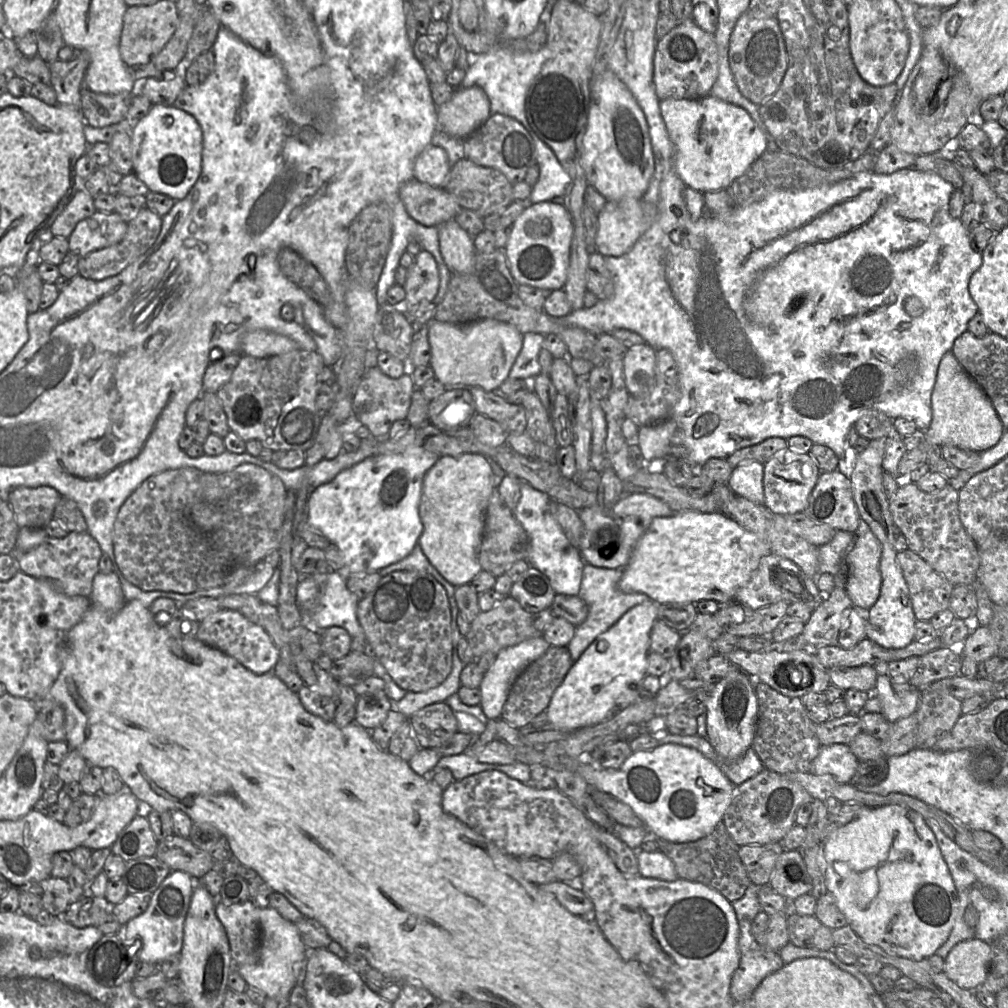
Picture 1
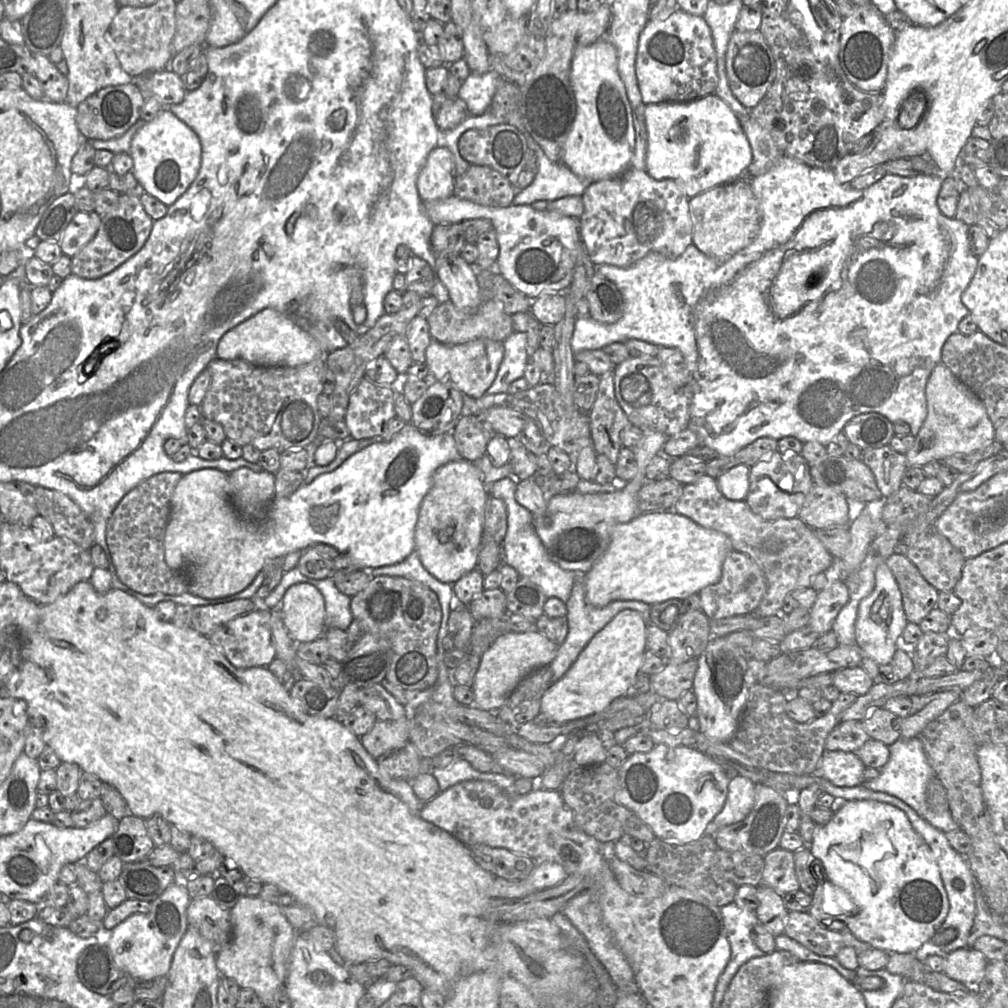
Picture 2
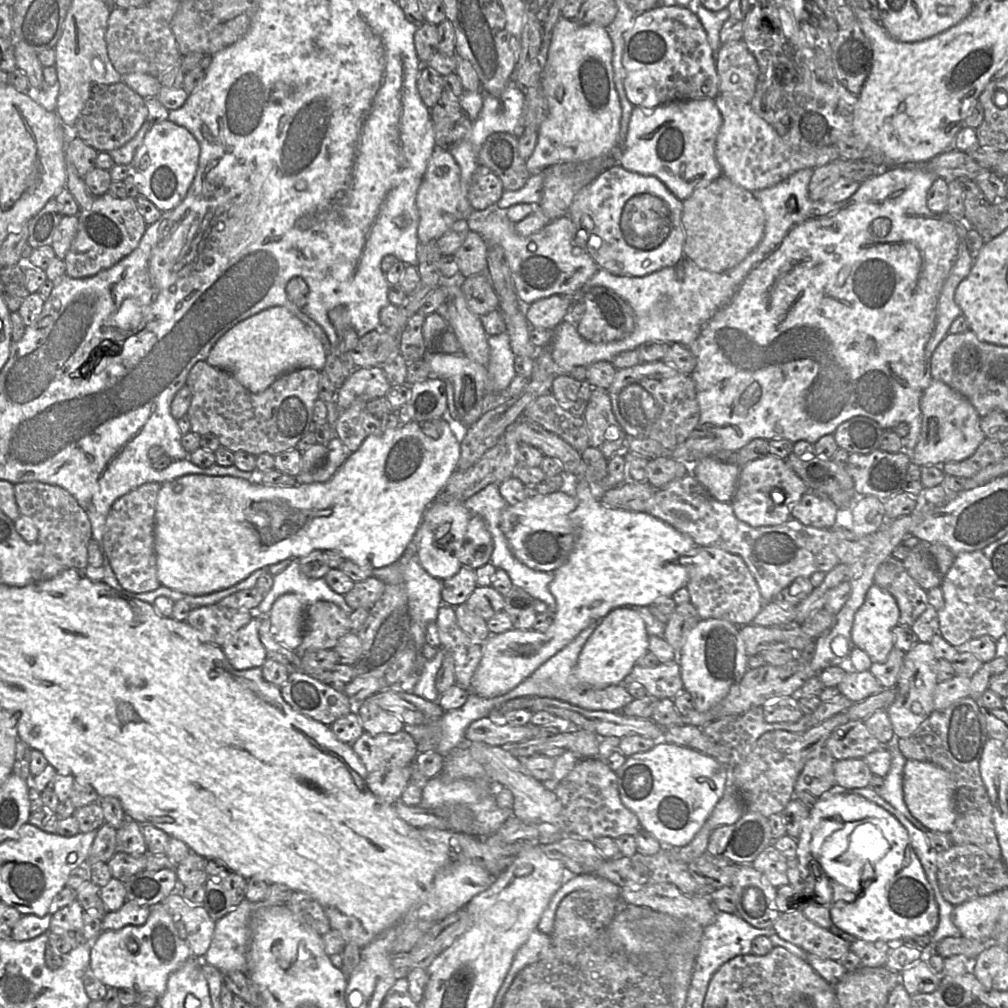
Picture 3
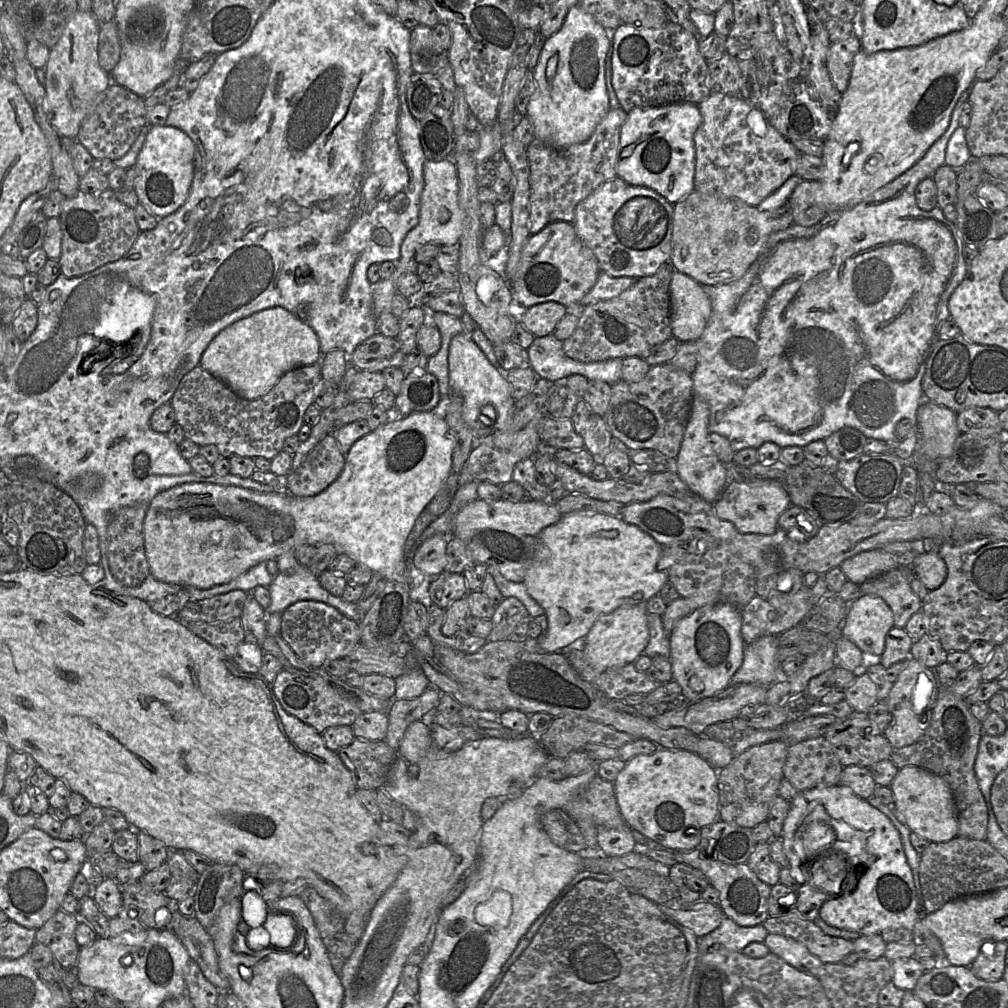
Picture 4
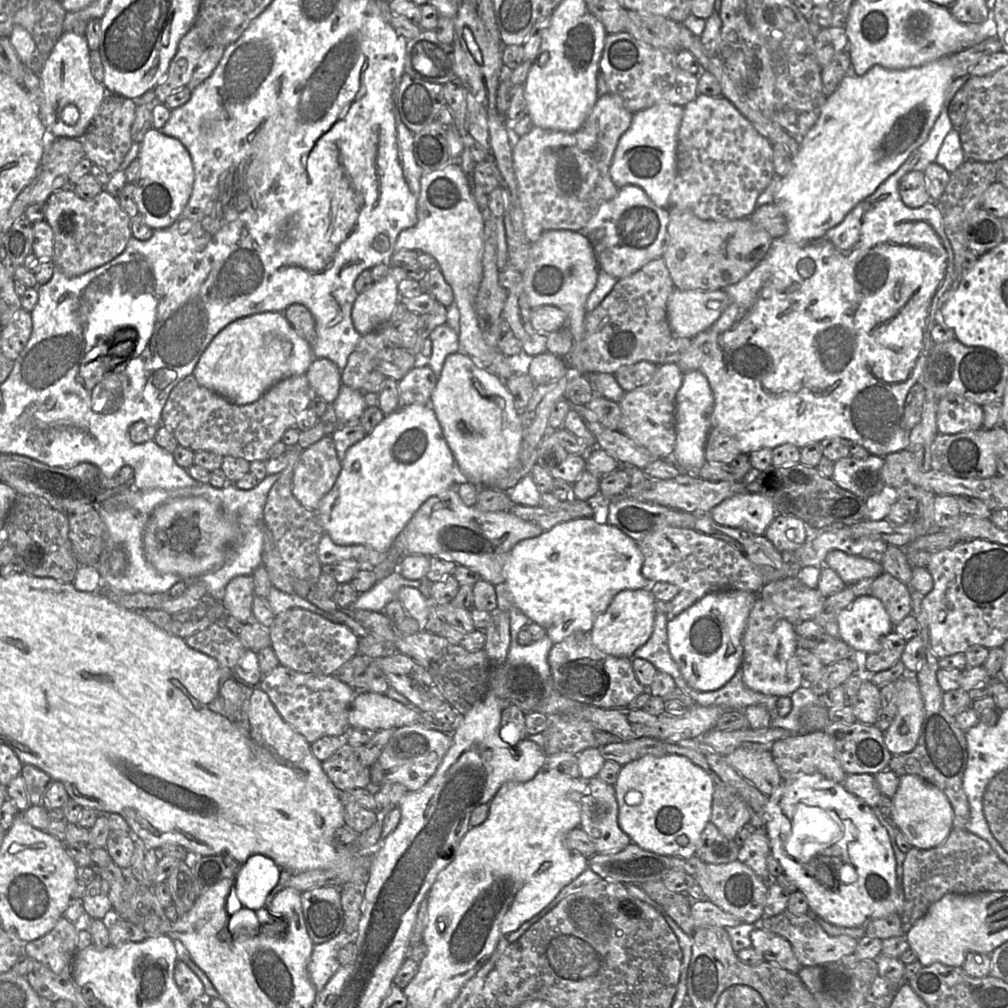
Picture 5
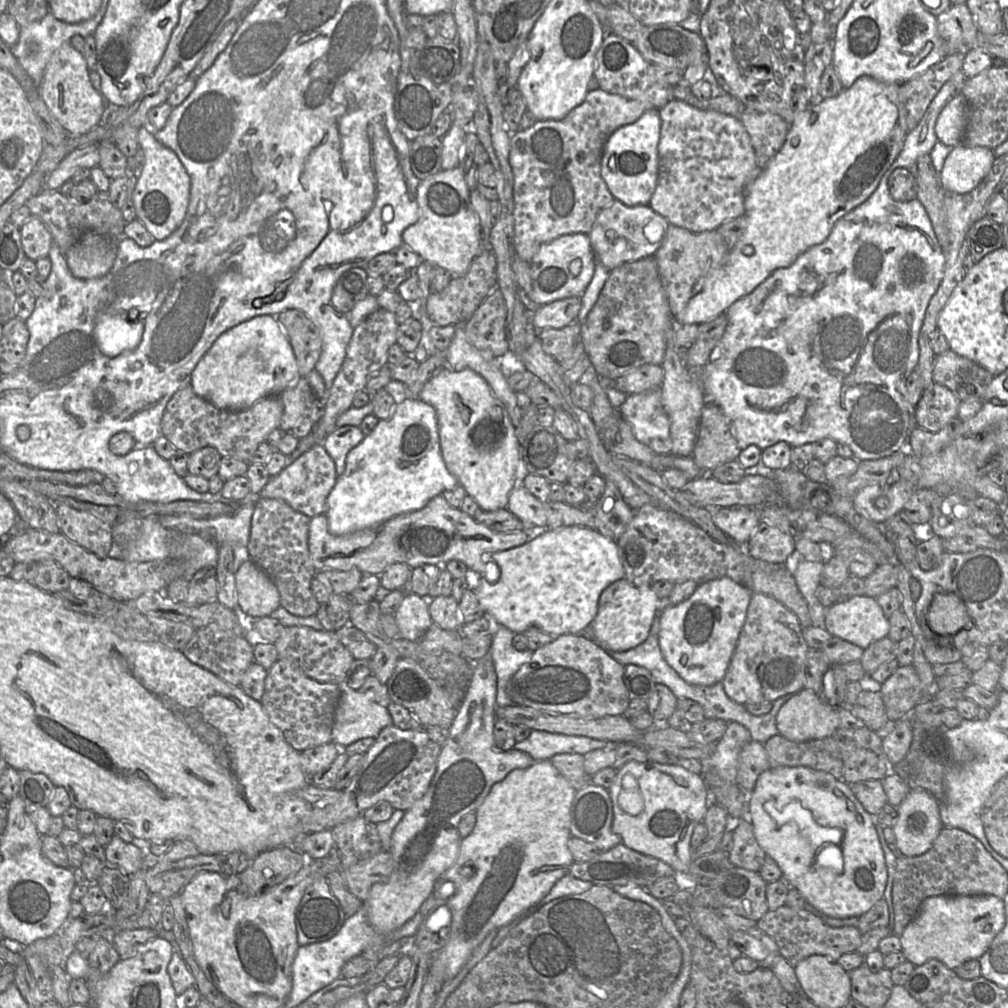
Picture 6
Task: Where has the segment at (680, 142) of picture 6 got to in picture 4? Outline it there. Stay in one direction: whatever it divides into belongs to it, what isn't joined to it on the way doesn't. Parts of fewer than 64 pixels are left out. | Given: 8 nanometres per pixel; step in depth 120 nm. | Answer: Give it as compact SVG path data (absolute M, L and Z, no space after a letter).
M711 93L698 108L702 123L694 134L695 190L757 206L794 174L800 152L741 95Z

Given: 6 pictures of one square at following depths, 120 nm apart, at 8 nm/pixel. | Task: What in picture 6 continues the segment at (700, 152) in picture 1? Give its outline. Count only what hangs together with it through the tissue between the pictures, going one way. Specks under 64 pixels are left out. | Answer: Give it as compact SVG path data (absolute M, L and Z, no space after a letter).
M649 109L634 123L618 128L603 151L601 176L616 200L627 206L648 205L658 179L659 109Z

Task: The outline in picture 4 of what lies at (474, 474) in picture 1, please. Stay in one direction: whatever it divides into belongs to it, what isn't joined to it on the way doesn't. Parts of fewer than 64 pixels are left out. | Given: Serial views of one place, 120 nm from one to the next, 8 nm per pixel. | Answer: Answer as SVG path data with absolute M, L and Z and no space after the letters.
M437 533L426 540L414 554L412 566L430 578L443 573L447 564L446 549L450 538L449 533Z

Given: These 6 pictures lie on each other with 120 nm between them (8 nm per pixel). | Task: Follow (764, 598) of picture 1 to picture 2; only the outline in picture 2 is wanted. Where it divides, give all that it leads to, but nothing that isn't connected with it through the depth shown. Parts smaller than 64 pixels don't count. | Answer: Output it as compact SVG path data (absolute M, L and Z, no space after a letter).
M730 551L722 565L722 574L718 582L703 588L699 593L701 611L709 620L746 615L756 612L767 589L763 572L747 554Z

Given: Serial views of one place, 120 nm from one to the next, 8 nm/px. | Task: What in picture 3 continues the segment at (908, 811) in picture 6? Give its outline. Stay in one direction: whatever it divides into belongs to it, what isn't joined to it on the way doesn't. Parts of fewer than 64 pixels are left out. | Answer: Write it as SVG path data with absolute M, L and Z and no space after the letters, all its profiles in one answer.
M907 760L903 771L904 802L914 818L929 831L950 833L956 820L955 783L942 768L916 760Z

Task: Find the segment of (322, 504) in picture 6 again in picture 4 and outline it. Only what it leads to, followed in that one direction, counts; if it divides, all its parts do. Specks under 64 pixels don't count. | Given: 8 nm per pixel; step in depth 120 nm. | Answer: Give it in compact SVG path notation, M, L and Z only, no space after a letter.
M333 435L322 439L303 459L296 470L285 477L288 492L296 497L312 497L327 489L341 474L345 464L345 455Z

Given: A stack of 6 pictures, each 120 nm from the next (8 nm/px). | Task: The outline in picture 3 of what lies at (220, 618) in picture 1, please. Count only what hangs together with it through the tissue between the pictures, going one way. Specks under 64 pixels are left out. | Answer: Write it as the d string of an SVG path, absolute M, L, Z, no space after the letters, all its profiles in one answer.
M254 613L251 620L220 646L229 663L236 670L261 668L267 659L265 647L259 638L261 618Z

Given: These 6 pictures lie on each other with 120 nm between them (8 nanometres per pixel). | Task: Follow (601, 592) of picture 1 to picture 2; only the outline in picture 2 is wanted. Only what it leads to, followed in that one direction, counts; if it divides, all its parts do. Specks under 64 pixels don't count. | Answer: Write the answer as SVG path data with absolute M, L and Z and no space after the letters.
M575 572L576 579L573 585L571 596L566 603L568 621L568 634L565 641L558 646L557 656L549 665L552 670L553 682L560 680L576 661L580 653L591 641L591 639L603 629L620 611L632 609L638 611L647 621L651 606L645 602L635 600L617 600L604 607L594 607L586 601L585 597L585 573Z

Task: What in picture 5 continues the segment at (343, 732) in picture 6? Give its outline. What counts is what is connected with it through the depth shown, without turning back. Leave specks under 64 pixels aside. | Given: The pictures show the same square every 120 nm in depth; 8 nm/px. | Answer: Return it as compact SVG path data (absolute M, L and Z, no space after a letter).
M373 692L357 693L349 712L350 728L365 728L373 731L396 729L415 724L420 711L409 708Z

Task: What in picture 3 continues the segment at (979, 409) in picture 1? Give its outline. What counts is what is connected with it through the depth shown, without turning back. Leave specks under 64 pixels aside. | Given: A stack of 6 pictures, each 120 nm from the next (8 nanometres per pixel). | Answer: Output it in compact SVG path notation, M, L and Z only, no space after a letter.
M933 380L925 390L920 408L922 428L915 448L909 452L910 460L919 466L942 466L948 462L970 457L986 439L980 427L981 416L972 403L942 381Z

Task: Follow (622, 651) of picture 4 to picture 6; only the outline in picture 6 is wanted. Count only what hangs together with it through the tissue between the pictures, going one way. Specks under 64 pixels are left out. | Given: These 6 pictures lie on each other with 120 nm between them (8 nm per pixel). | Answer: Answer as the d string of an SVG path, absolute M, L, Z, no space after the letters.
M626 578L612 583L600 595L598 611L590 626L593 640L609 652L622 652L642 644L658 615L659 600L651 585L635 585Z

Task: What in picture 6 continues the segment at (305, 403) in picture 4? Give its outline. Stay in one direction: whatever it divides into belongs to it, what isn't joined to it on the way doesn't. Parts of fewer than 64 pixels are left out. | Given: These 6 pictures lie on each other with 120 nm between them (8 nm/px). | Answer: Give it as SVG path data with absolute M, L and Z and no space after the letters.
M189 385L179 389L166 405L161 428L162 434L170 441L176 450L187 454L203 447L214 447L222 457L233 457L248 462L258 446L266 442L269 434L277 429L283 414L283 404L280 395L270 395L258 400L251 407L241 411L219 409L211 402L199 397Z

